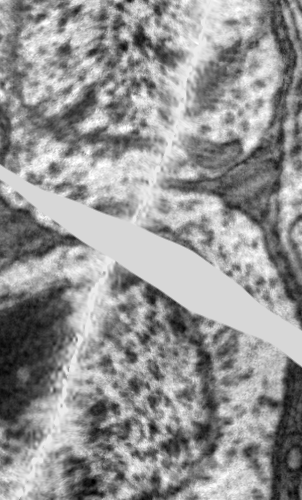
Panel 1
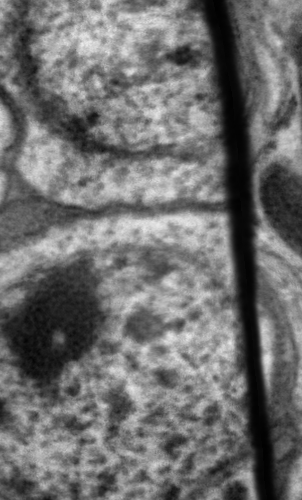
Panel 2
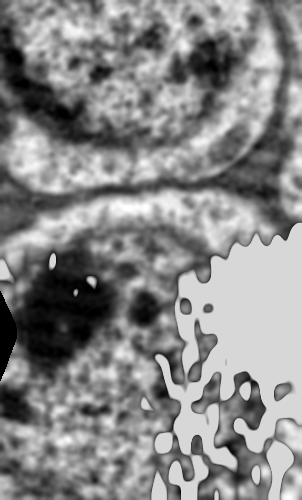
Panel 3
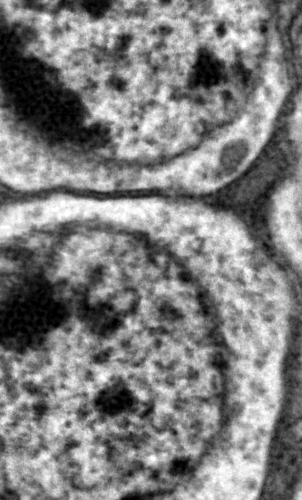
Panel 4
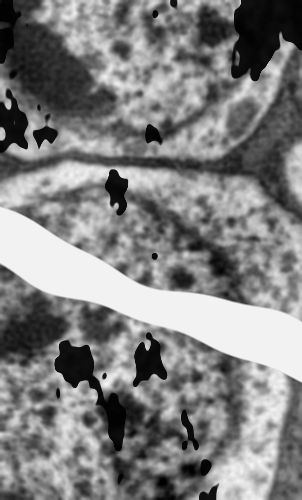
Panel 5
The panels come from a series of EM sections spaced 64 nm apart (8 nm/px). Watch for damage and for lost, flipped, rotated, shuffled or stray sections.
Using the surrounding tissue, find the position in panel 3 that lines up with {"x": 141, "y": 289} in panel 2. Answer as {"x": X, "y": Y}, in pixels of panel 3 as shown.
{"x": 138, "y": 273}

